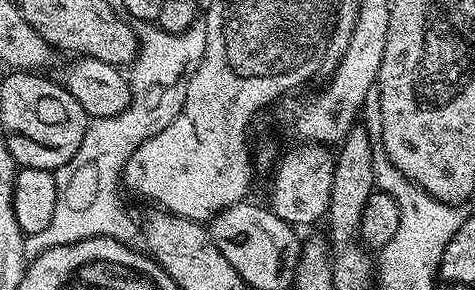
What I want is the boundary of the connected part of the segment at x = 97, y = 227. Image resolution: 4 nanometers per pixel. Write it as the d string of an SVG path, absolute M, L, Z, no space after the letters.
M201 20L182 34L168 34L160 26L148 22L133 22L132 28L137 33L137 59L127 70L131 88L129 106L114 118L90 121L83 144L79 144L79 152L55 172L57 199L51 224L43 232L26 237L26 255L36 256L56 246L75 244L88 238L114 238L134 248L145 245L139 222L137 226L136 220L125 214L125 206L117 195L117 185L122 185L125 165L135 151L179 116L187 96L185 83L201 63L207 48L207 28Z

